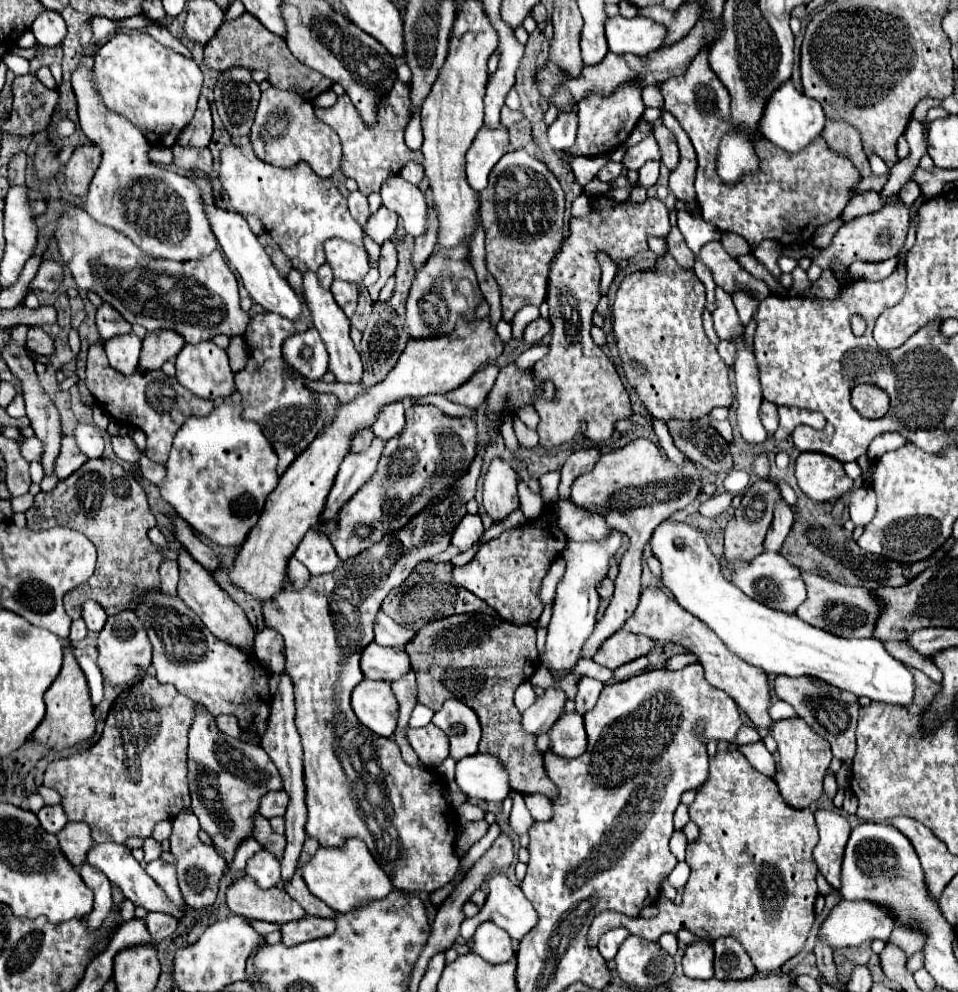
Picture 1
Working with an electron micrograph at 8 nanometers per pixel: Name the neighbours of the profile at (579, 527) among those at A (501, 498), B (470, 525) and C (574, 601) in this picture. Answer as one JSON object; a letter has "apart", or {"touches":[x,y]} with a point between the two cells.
{"A":"apart","B":"apart","C":{"touches":[591,541]}}

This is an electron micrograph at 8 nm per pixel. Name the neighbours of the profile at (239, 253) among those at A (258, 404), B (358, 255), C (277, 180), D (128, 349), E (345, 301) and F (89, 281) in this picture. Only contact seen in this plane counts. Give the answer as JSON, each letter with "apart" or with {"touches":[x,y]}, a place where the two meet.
{"A":{"touches":[298,300]},"B":"apart","C":{"touches":[236,212]},"D":"apart","E":"apart","F":{"touches":[225,260]}}

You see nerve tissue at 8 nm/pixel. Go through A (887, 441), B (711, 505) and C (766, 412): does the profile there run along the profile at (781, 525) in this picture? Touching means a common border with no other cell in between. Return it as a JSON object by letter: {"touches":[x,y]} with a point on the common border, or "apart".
{"A":"apart","B":"apart","C":"apart"}

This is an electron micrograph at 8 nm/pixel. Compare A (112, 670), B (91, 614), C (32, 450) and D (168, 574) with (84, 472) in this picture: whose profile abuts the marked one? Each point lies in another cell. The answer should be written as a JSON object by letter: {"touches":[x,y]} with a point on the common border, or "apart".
{"A":{"touches":[121,612]},"B":{"touches":[96,602]},"C":"apart","D":{"touches":[159,572]}}

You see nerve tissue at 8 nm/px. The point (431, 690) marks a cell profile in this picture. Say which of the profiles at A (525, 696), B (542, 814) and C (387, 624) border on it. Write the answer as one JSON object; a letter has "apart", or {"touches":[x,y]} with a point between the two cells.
{"A":{"touches":[513,697]},"B":{"touches":[540,794]},"C":{"touches":[411,640]}}

